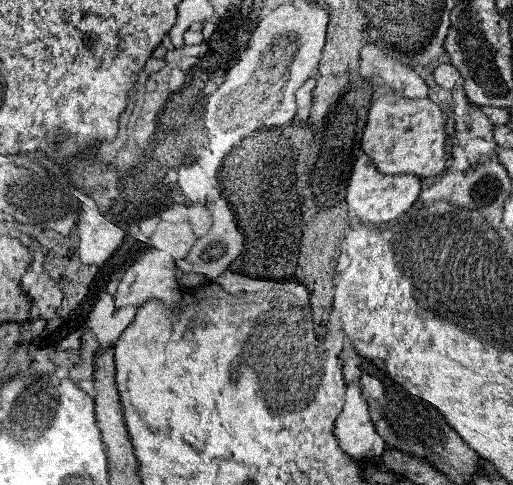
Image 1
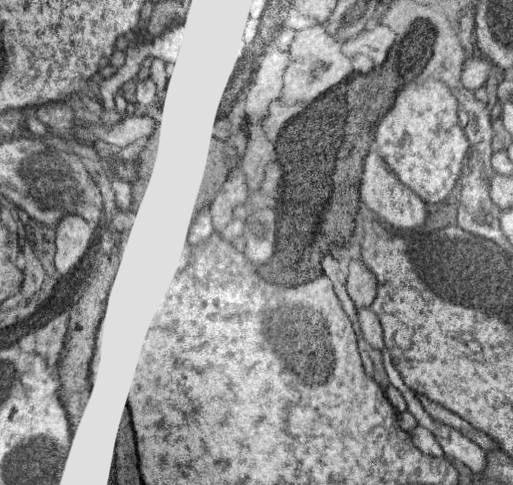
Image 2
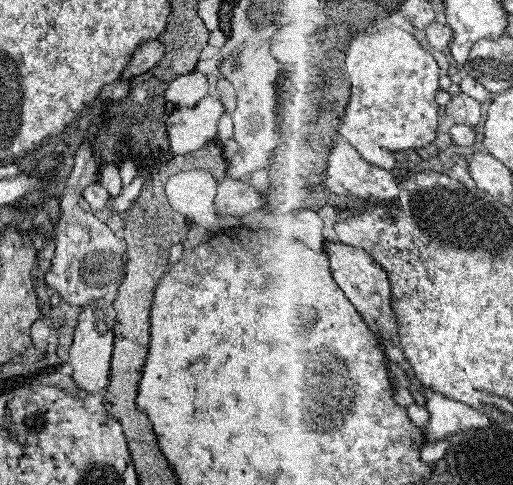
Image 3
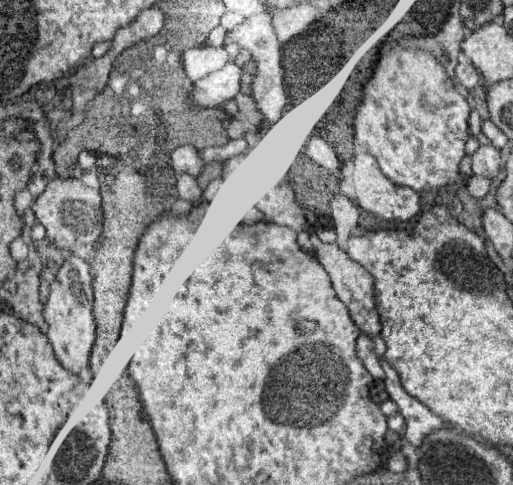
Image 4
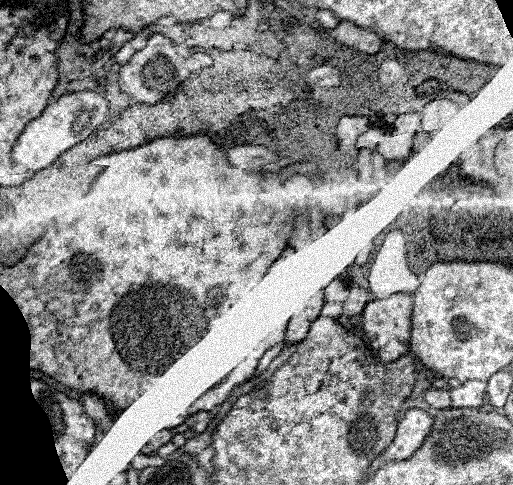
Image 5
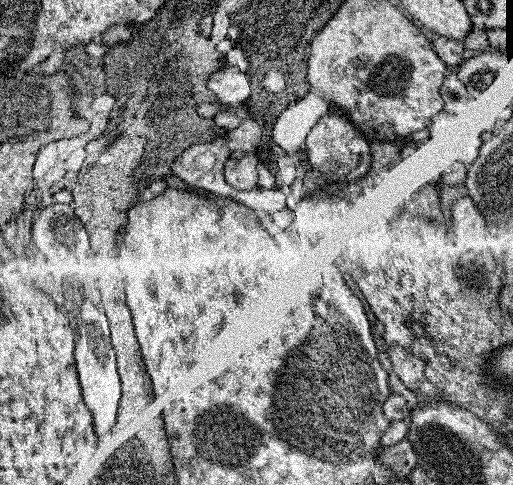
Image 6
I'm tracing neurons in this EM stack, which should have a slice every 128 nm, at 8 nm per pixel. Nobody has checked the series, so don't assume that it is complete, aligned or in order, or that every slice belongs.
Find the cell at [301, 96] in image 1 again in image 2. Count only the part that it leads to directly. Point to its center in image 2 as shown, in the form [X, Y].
[316, 68]

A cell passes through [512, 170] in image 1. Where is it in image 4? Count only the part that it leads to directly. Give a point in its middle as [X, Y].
[479, 187]

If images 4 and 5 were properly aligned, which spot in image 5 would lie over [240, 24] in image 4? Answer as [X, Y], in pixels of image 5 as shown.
[418, 122]

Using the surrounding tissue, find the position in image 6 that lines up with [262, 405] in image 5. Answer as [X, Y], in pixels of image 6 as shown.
[404, 336]

